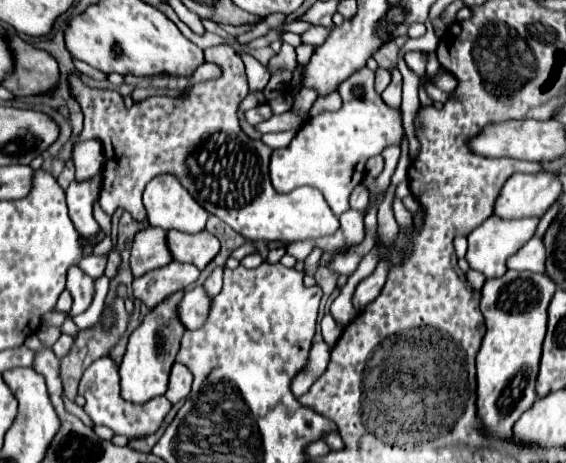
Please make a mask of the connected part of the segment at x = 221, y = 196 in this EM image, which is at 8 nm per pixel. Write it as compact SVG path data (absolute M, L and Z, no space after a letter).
M218 46L204 50L206 60L220 64L222 76L212 82L200 82L200 86L192 86L186 96L170 98L170 96L150 96L132 108L126 108L124 98L114 90L98 90L88 88L80 76L68 76L70 94L78 100L84 112L84 130L82 138L98 138L104 148L104 168L102 168L102 190L100 190L100 206L106 214L114 214L118 208L124 208L132 214L134 220L144 222L146 210L142 204L144 186L158 174L176 176L184 188L192 194L192 198L208 212L218 216L222 222L232 226L246 240L284 240L298 242L334 234L340 226L338 218L328 208L322 194L314 188L296 188L290 194L278 194L268 178L268 172L256 172L250 176L250 162L262 162L262 156L270 156L272 148L268 148L262 140L250 140L238 122L238 106L248 94L248 82L244 76L244 64L240 54L232 46Z

